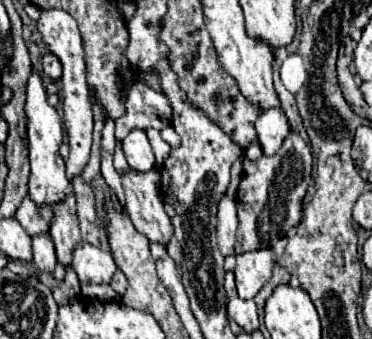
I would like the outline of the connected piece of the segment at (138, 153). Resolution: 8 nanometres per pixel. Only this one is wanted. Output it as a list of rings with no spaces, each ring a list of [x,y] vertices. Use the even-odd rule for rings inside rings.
[[[133,129],[123,141],[123,153],[131,169],[149,171],[155,167],[155,155],[143,129]]]

